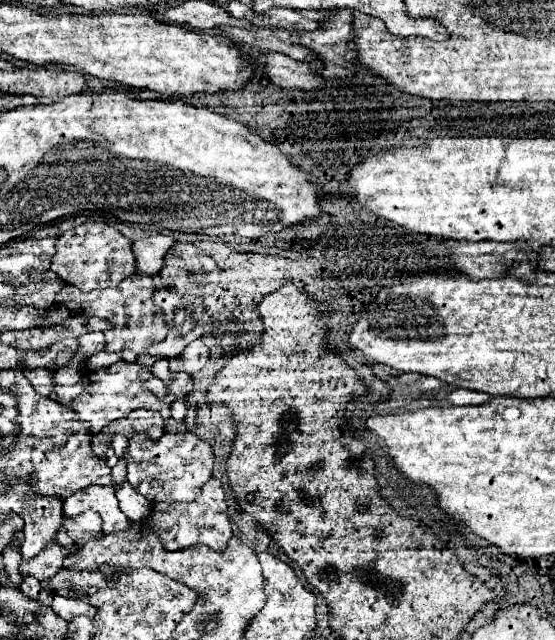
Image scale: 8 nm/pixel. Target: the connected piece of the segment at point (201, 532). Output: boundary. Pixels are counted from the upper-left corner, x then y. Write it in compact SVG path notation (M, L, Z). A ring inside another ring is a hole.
M210 479L202 487L202 495L190 503L190 505L168 505L168 503L156 503L152 507L152 513L142 519L146 523L152 523L150 533L156 533L162 541L162 547L168 551L180 551L186 547L192 547L196 543L202 543L210 547L216 553L222 553L232 537L232 527L228 519L228 507L224 501L224 491L218 479Z

